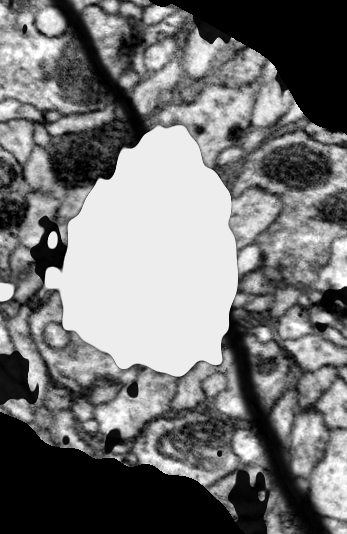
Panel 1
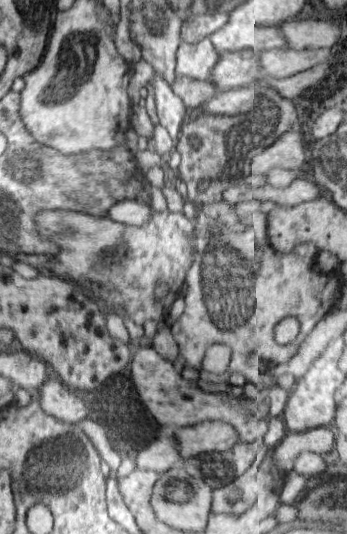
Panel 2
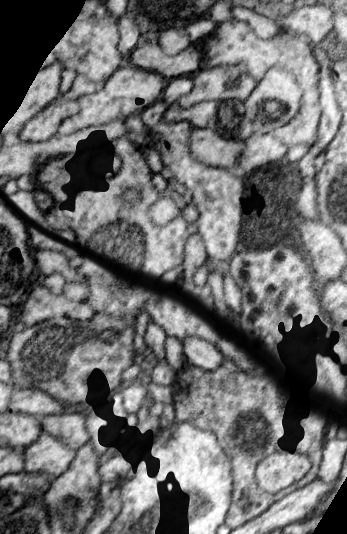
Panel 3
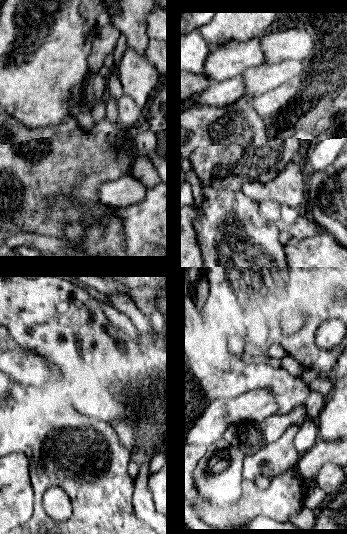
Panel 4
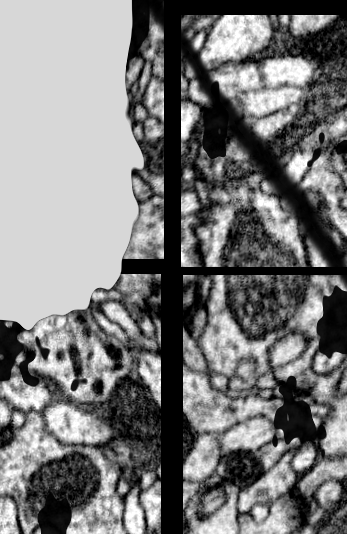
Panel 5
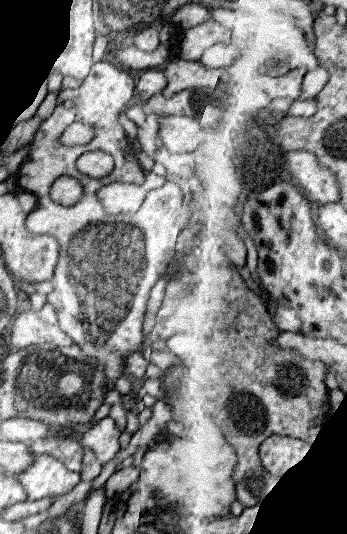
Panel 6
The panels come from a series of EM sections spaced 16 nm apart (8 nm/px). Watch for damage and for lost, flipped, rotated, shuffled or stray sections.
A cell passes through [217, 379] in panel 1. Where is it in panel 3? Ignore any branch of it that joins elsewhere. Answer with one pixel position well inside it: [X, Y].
[55, 281]

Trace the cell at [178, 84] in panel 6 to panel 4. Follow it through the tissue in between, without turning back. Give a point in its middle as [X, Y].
[277, 458]

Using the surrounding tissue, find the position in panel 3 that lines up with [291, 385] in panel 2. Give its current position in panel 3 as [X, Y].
[132, 118]

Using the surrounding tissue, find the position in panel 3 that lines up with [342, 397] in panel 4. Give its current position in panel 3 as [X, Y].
[125, 106]

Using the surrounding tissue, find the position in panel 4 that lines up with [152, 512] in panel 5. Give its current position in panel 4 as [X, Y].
[161, 494]

